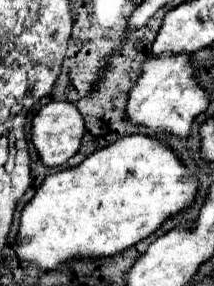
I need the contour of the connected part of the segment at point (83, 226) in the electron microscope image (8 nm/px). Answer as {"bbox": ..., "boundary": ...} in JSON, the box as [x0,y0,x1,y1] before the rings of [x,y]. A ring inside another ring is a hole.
{"bbox":[16,134,198,270],"boundary":[[[128,134],[110,146],[90,154],[80,166],[48,176],[36,196],[26,204],[20,220],[16,254],[40,270],[54,270],[72,258],[112,256],[156,232],[168,218],[192,206],[198,192],[198,178],[180,162],[178,154],[166,144],[146,134]]]}

